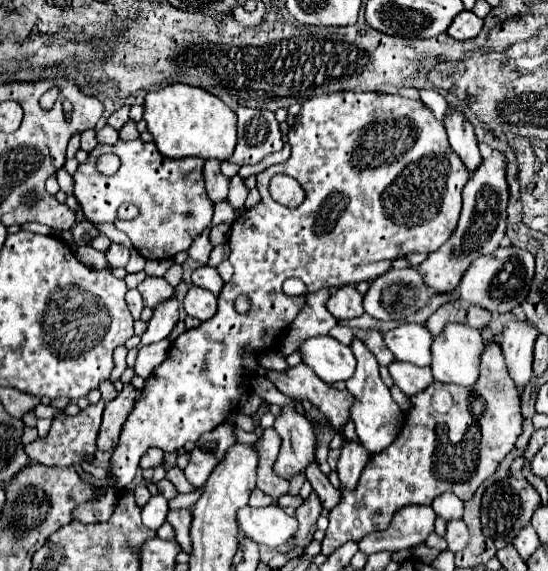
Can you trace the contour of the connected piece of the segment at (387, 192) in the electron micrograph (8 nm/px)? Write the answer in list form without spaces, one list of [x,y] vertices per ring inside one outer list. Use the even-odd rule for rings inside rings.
[[[331,92],[313,96],[301,104],[295,124],[289,128],[287,140],[291,144],[291,158],[287,162],[269,166],[257,176],[261,202],[245,210],[231,226],[229,262],[233,264],[235,274],[219,294],[217,314],[211,320],[201,322],[201,326],[183,332],[171,344],[165,362],[159,364],[145,380],[145,386],[123,424],[119,444],[113,450],[105,498],[77,506],[77,510],[73,510],[73,520],[83,524],[109,520],[117,506],[119,494],[135,478],[139,460],[149,448],[177,452],[187,442],[197,442],[201,434],[223,424],[227,416],[239,408],[241,396],[251,388],[251,374],[245,370],[243,352],[253,354],[255,358],[275,352],[279,348],[283,330],[291,326],[293,318],[305,304],[305,296],[287,296],[283,292],[283,282],[287,278],[303,280],[307,292],[371,282],[389,272],[397,258],[405,258],[407,254],[415,252],[435,252],[457,228],[461,190],[469,180],[469,174],[461,158],[451,150],[445,138],[445,126],[435,120],[421,100],[377,92]],[[275,174],[287,174],[301,184],[305,190],[305,200],[301,206],[285,208],[271,198],[269,182]],[[239,296],[247,296],[251,302],[251,310],[245,314],[235,310],[235,300]]]

